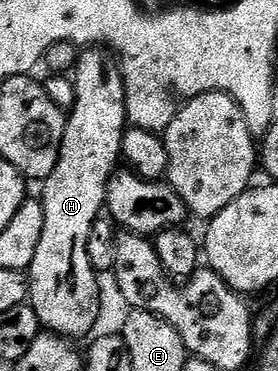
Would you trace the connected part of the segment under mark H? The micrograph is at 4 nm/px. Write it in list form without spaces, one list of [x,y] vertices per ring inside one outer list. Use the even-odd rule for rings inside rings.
[[[85,48],[76,60],[74,80],[76,106],[67,114],[68,126],[62,139],[60,158],[52,174],[42,183],[46,227],[42,227],[42,243],[38,243],[30,270],[30,304],[47,332],[69,339],[81,339],[95,327],[100,317],[100,285],[96,282],[99,281],[98,275],[92,269],[90,255],[86,255],[86,239],[90,239],[90,227],[105,208],[108,181],[121,164],[124,135],[130,122],[124,75],[117,58],[107,48]]]

